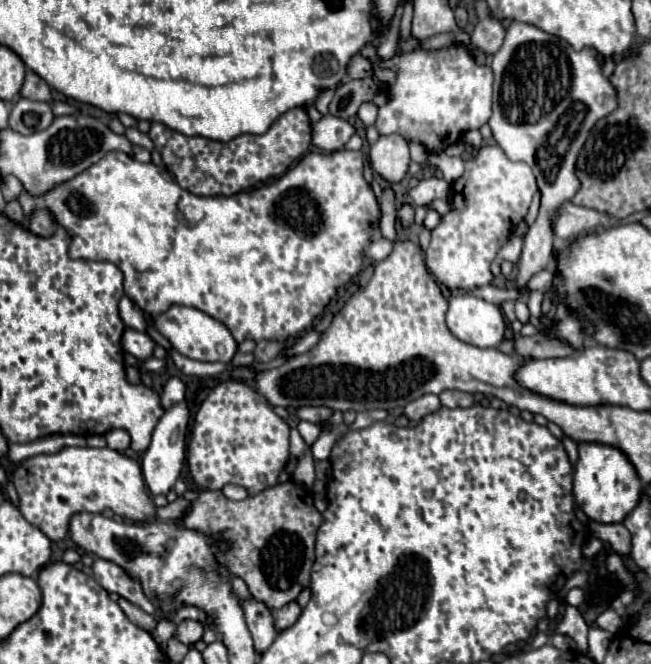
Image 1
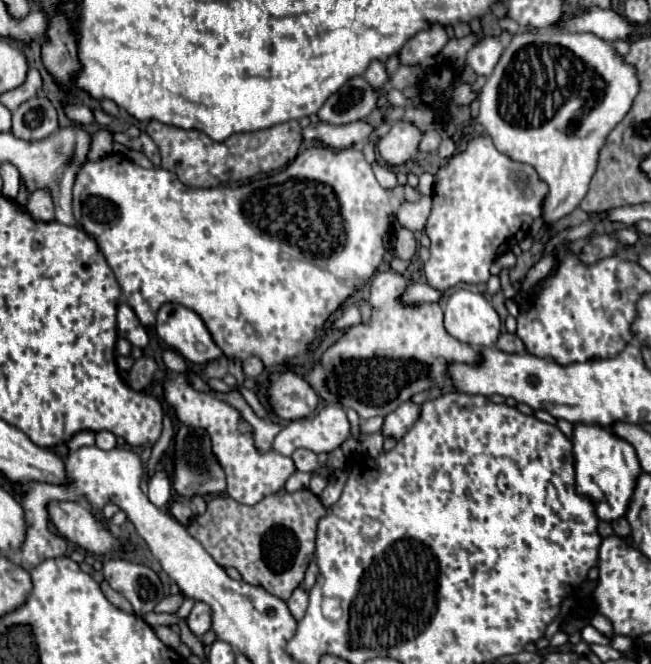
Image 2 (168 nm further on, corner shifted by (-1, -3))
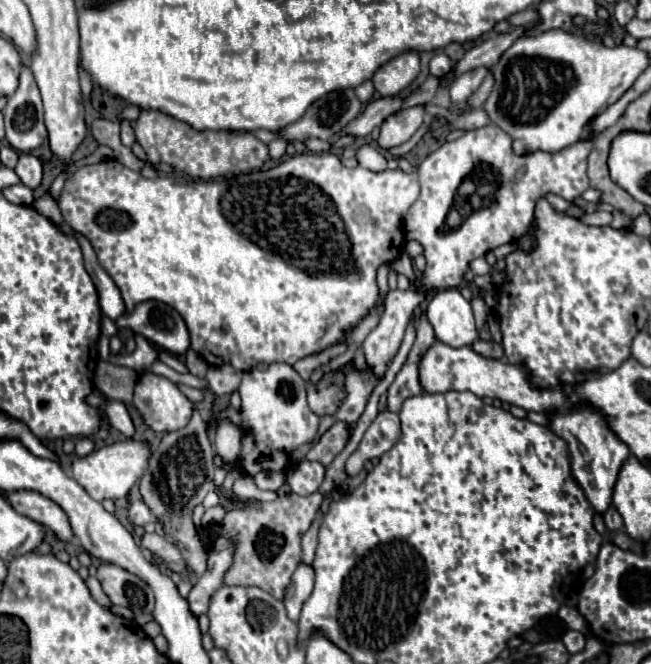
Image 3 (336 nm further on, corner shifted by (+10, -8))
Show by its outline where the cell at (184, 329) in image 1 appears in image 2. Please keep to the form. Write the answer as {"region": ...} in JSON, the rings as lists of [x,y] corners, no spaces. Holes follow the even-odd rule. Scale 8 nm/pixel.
{"region":[[[165,303],[157,313],[157,335],[187,361],[203,365],[221,357],[221,349],[213,343],[201,317],[177,303]]]}

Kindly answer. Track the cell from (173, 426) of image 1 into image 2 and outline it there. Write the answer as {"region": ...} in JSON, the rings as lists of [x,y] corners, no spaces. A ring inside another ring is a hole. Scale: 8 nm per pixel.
{"region":[[[163,463],[157,465],[155,475],[149,481],[149,493],[147,493],[147,497],[149,497],[149,501],[155,507],[163,507],[163,505],[167,505],[171,501],[171,481],[169,481],[169,477],[163,471]]]}

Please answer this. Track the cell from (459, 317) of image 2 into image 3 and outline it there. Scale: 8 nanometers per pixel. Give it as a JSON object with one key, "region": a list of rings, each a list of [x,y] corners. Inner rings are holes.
{"region":[[[456,288],[436,292],[428,304],[426,316],[436,338],[448,346],[470,346],[478,338],[472,306]]]}

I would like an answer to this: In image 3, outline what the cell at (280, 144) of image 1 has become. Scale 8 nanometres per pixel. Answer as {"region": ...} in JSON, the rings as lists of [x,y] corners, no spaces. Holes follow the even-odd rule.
{"region":[[[146,110],[140,114],[136,120],[136,142],[144,148],[148,154],[148,160],[152,164],[166,162],[174,170],[180,170],[192,178],[198,180],[216,180],[228,174],[242,174],[242,172],[252,172],[262,168],[268,160],[268,146],[260,142],[252,132],[198,132],[190,128],[188,124],[174,120],[172,116],[166,116],[156,110]]]}

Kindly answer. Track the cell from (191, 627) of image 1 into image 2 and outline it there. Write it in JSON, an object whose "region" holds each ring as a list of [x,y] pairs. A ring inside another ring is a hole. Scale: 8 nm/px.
{"region":[[[197,601],[193,611],[187,617],[187,623],[189,623],[189,629],[197,637],[201,637],[205,631],[211,629],[211,607],[207,603],[203,603],[203,601]]]}

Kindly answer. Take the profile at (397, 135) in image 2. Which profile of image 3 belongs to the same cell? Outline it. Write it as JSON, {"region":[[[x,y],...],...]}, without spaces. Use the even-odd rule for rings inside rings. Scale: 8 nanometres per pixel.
{"region":[[[414,106],[388,116],[380,126],[378,146],[382,150],[390,150],[394,146],[408,142],[424,122],[424,114],[424,106]]]}

